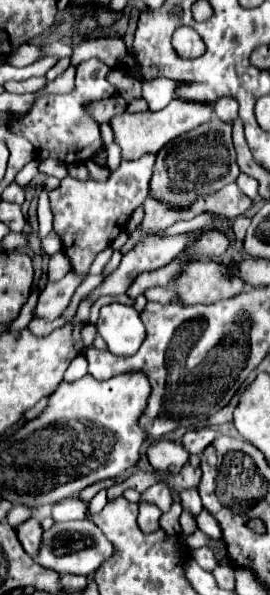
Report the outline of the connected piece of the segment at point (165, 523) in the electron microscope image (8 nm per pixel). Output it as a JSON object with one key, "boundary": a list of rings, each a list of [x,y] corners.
{"boundary":[[[173,496],[173,506],[171,512],[165,512],[161,516],[161,528],[165,530],[167,536],[181,536],[181,524],[179,524],[179,516],[181,516],[181,504],[179,504],[179,496]]]}

